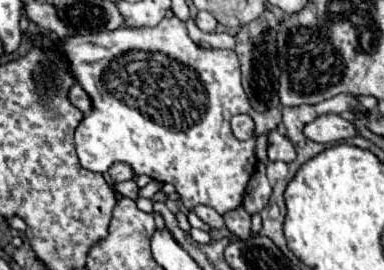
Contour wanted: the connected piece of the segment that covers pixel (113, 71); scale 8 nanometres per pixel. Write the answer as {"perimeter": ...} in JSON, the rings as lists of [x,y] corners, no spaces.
{"perimeter":[[[165,17],[159,25],[145,29],[121,27],[115,31],[73,35],[65,39],[51,35],[33,35],[31,39],[39,39],[43,49],[63,55],[63,61],[69,65],[69,73],[91,97],[93,109],[75,129],[77,155],[85,169],[105,173],[111,163],[123,161],[133,167],[135,175],[147,175],[155,181],[171,183],[189,211],[197,205],[209,205],[223,215],[241,207],[245,185],[249,183],[257,163],[255,137],[247,141],[235,139],[229,121],[237,113],[247,113],[255,123],[279,125],[281,111],[267,109],[265,113],[257,113],[249,105],[233,49],[203,49],[195,45],[187,35],[185,21],[177,17]]]}

